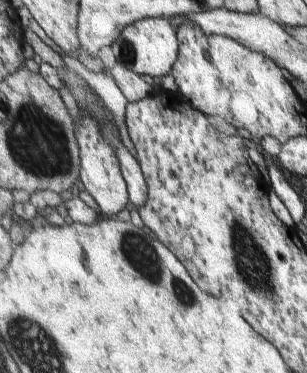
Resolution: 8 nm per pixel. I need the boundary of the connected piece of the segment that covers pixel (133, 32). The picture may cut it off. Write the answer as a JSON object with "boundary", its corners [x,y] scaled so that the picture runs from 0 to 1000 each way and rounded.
{"boundary":[[[492,46],[446,56],[407,72],[388,105],[362,123],[371,150],[401,182],[492,206],[537,204],[560,193],[586,158],[583,75],[550,46]]]}

